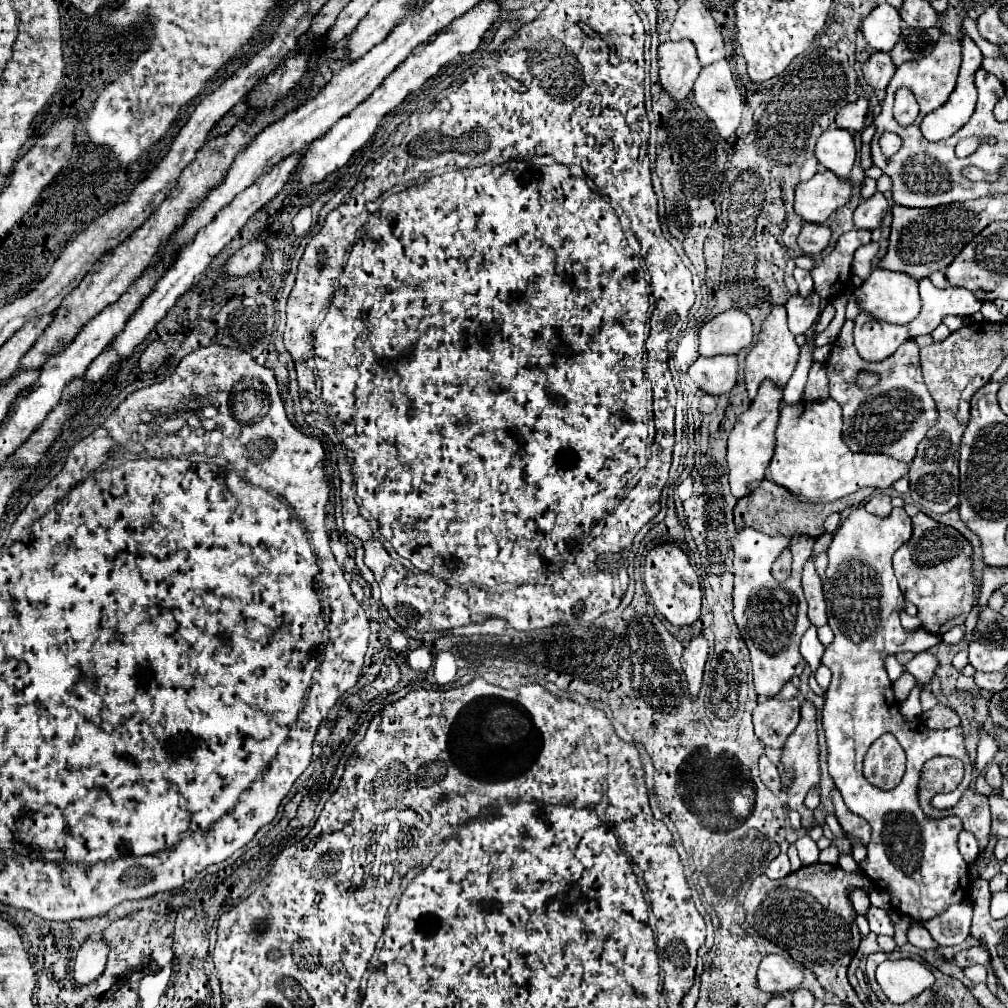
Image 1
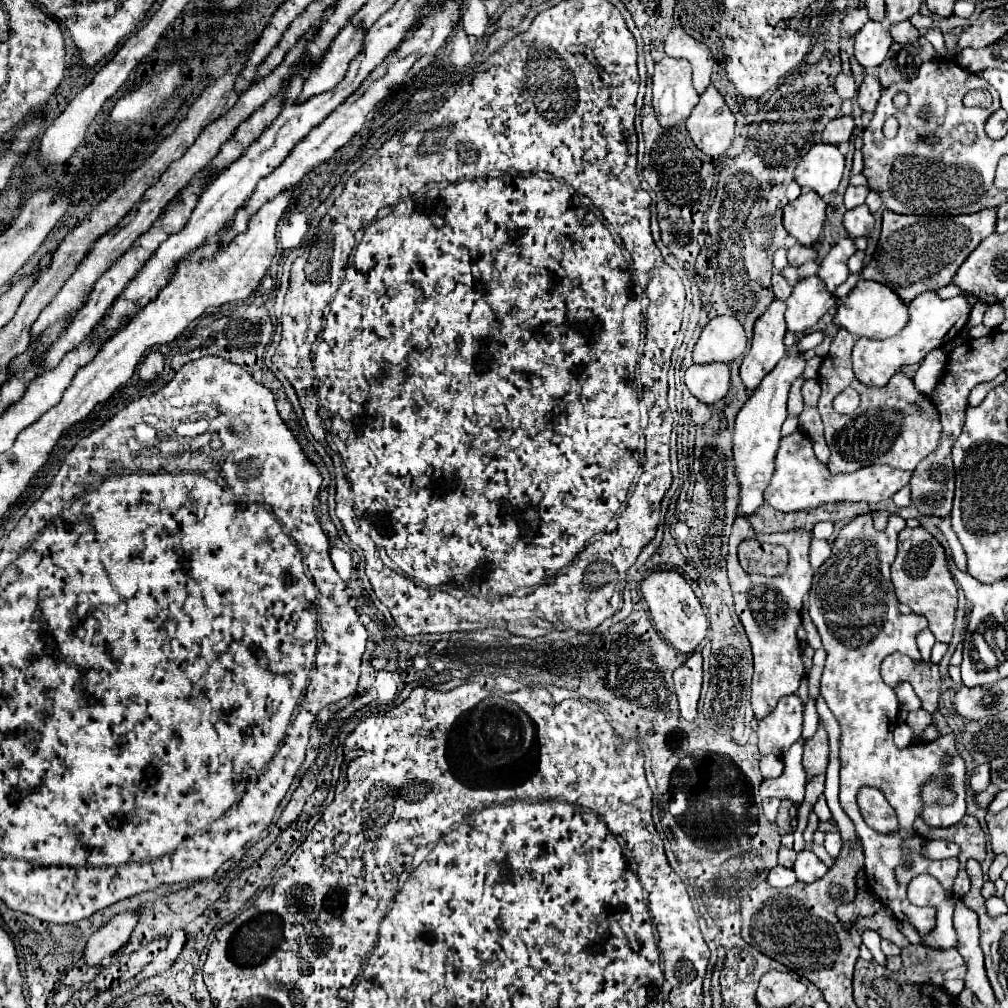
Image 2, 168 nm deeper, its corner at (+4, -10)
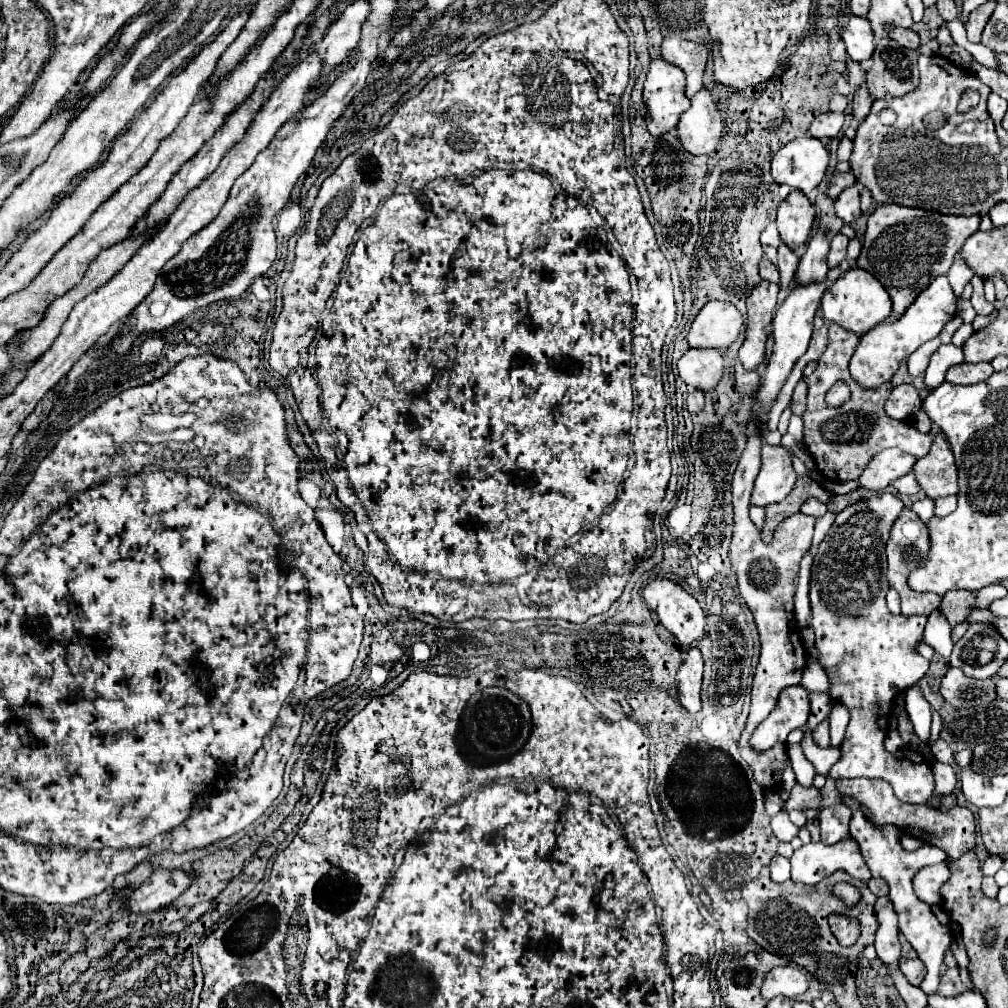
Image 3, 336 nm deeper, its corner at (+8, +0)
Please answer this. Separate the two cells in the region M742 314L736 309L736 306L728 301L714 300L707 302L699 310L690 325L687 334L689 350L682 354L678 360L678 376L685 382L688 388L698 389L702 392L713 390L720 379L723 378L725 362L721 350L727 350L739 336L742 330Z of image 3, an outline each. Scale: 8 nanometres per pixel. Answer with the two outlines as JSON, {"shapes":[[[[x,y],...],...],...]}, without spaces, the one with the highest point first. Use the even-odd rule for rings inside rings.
{"shapes":[[[[707,302],[689,326],[687,342],[692,348],[727,350],[741,334],[742,322],[742,314],[731,302]]],[[[692,348],[678,360],[678,376],[688,388],[702,392],[713,390],[723,378],[725,362],[721,350]]]]}

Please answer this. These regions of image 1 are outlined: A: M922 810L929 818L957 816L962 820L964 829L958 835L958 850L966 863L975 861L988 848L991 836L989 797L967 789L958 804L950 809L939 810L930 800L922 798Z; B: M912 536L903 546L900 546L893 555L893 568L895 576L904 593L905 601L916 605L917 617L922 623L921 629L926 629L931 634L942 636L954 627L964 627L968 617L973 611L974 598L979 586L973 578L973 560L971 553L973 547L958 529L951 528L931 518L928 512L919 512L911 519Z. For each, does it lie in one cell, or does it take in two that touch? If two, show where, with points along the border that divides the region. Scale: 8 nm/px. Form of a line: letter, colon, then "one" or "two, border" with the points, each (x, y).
A: two, border (963, 830), (969, 831), (975, 837), (979, 853)
B: one

